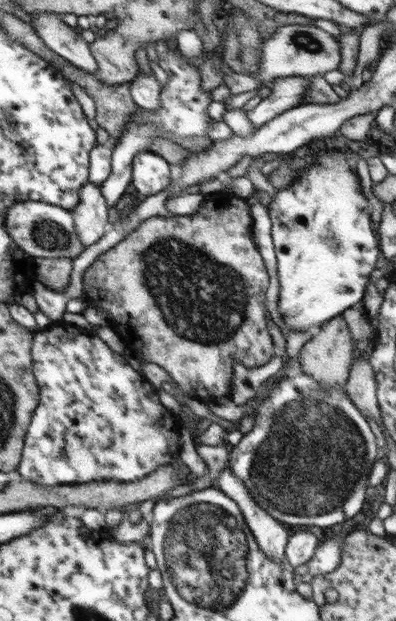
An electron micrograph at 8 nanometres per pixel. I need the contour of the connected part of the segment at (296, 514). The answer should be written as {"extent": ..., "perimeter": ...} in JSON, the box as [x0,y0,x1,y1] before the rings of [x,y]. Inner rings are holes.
{"extent":[228,372,377,527],"perimeter":[[[296,372],[289,377],[281,380],[273,385],[270,394],[265,397],[263,403],[258,407],[254,414],[254,426],[251,431],[245,434],[239,443],[233,448],[228,455],[229,467],[235,473],[235,476],[243,482],[243,486],[247,489],[251,498],[257,503],[269,516],[276,521],[286,525],[286,527],[294,527],[295,525],[315,525],[316,527],[331,527],[345,522],[345,519],[352,519],[355,513],[361,511],[361,505],[365,501],[365,483],[367,483],[367,475],[370,475],[374,469],[375,460],[377,460],[377,443],[375,443],[375,435],[365,419],[365,415],[353,405],[351,397],[347,395],[346,387],[339,388],[323,388],[319,385],[319,381],[315,381],[310,374]]]}

